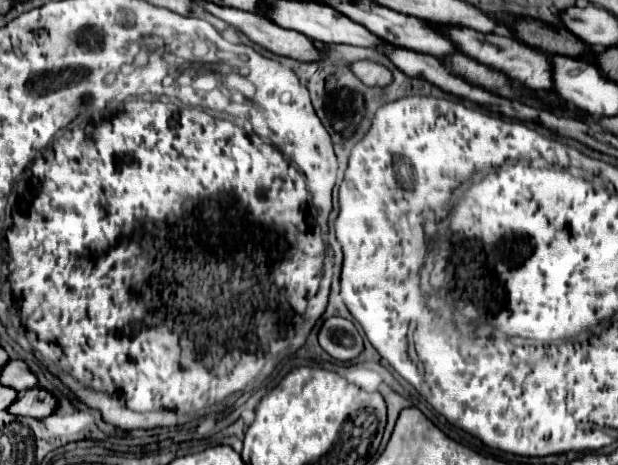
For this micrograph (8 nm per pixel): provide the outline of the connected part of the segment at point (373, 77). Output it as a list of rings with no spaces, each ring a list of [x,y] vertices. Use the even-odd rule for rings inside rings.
[[[356,60],[350,64],[350,70],[368,86],[388,86],[392,82],[392,72],[372,60]]]

